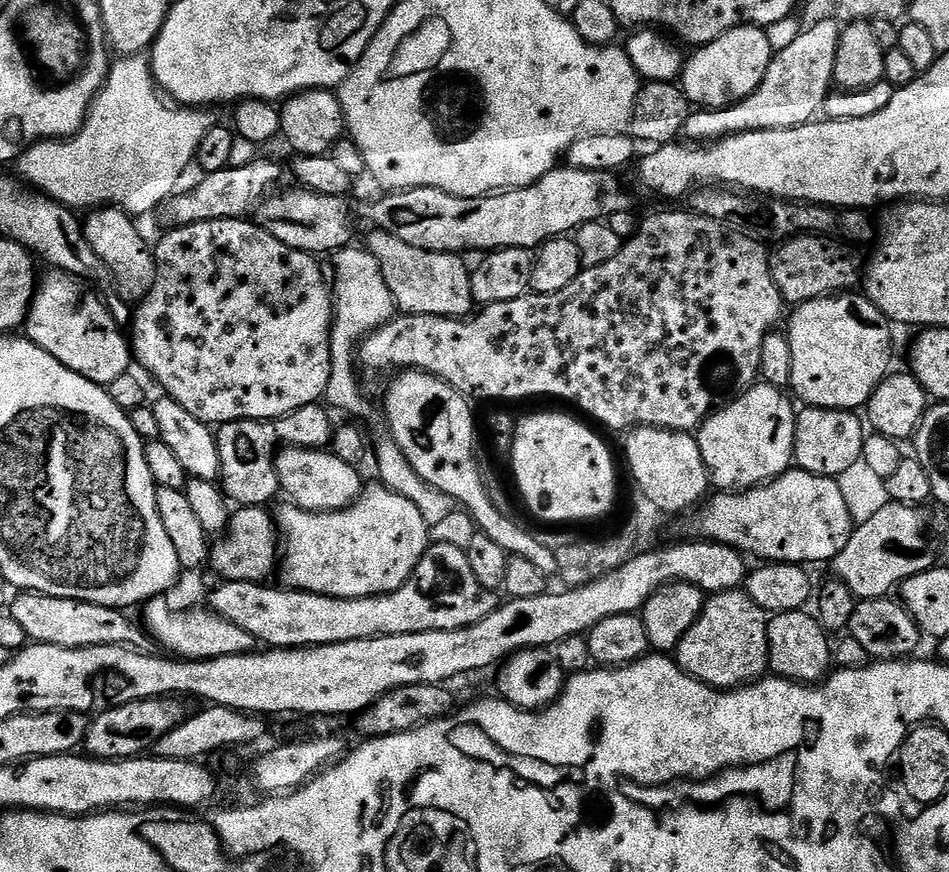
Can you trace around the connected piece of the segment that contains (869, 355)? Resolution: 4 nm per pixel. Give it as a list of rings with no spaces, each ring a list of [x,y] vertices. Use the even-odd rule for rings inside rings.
[[[833,294],[831,296],[823,296],[817,300],[811,300],[805,304],[795,305],[792,317],[789,315],[788,329],[786,329],[786,335],[790,346],[790,357],[793,363],[792,366],[792,381],[791,391],[796,391],[795,399],[803,402],[809,408],[842,408],[845,410],[860,410],[868,403],[868,399],[874,394],[874,390],[883,382],[885,376],[889,375],[890,367],[888,363],[892,360],[892,332],[890,327],[890,321],[888,317],[882,315],[882,313],[868,300],[867,296],[863,294]]]

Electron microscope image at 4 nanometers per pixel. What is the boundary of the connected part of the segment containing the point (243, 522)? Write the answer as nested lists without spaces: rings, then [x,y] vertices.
[[[237,507],[228,522],[228,531],[211,545],[210,568],[213,568],[224,582],[246,582],[259,584],[277,571],[278,557],[282,552],[282,541],[273,513],[267,507]]]

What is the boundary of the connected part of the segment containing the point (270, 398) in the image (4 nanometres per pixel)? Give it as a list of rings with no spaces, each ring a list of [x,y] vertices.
[[[251,219],[243,220],[207,220],[206,222],[198,222],[190,226],[182,226],[181,228],[173,228],[163,233],[164,237],[160,240],[160,245],[155,245],[156,253],[156,281],[150,290],[150,294],[146,294],[146,298],[140,301],[134,312],[134,319],[130,325],[130,347],[134,353],[135,363],[141,364],[158,383],[164,387],[163,391],[170,398],[174,398],[174,402],[181,404],[186,410],[190,410],[190,414],[194,414],[194,418],[198,418],[203,424],[209,426],[219,426],[229,424],[235,420],[278,420],[282,416],[289,416],[291,412],[296,412],[302,406],[317,403],[323,397],[326,386],[332,377],[332,317],[334,315],[334,297],[329,281],[326,279],[326,272],[320,269],[321,261],[315,256],[311,256],[309,252],[302,250],[294,250],[290,246],[286,246],[286,242],[278,242],[278,238],[274,238],[274,234],[270,234],[265,228],[253,222]]]

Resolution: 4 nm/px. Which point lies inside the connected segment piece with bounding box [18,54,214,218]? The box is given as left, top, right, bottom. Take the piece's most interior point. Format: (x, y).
(132, 151)

